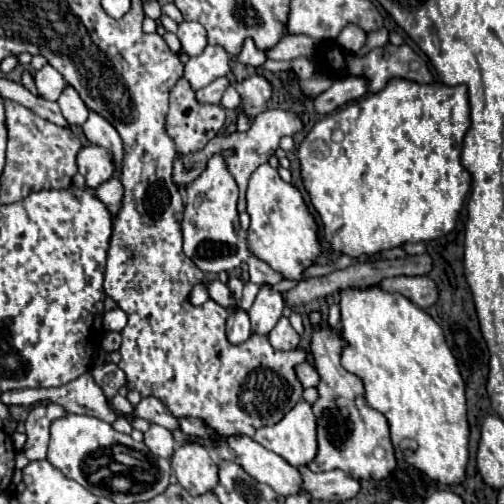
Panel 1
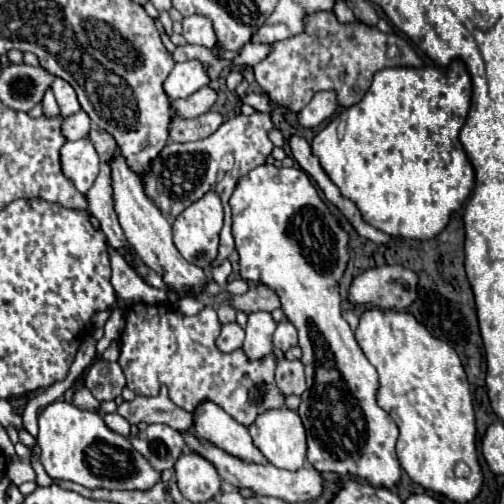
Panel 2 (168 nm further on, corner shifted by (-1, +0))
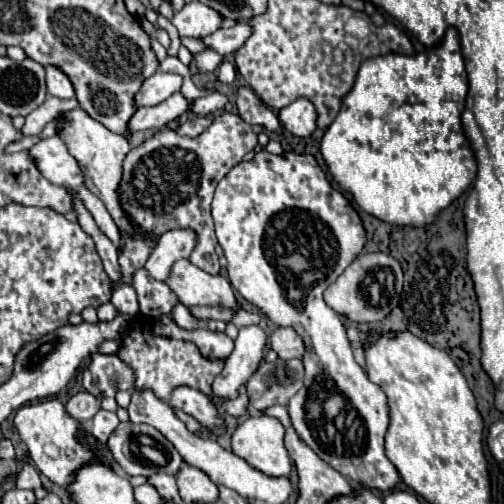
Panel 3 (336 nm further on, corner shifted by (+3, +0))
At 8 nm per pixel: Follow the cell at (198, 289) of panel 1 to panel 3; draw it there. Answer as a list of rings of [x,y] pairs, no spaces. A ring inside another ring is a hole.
[[[176,305],[176,309],[170,313],[170,317],[174,319],[176,325],[180,325],[180,327],[184,327],[184,329],[188,329],[188,331],[200,327],[200,321],[194,319],[194,317],[190,315],[188,307],[184,307],[184,305]]]

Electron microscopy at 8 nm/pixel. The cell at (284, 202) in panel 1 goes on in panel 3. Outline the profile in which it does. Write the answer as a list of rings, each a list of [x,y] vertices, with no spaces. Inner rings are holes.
[[[262,149],[252,161],[234,165],[218,183],[212,199],[212,219],[216,225],[218,243],[228,261],[226,269],[232,287],[272,323],[278,327],[292,327],[304,339],[304,385],[288,403],[288,413],[296,433],[320,459],[348,477],[354,485],[364,485],[364,479],[360,479],[360,467],[372,463],[372,489],[382,493],[390,491],[400,481],[400,473],[384,453],[384,435],[390,425],[386,395],[360,369],[352,355],[340,315],[322,299],[324,289],[336,281],[336,277],[354,261],[356,255],[360,255],[366,245],[366,231],[358,213],[350,201],[330,185],[326,173],[312,155],[296,151],[272,155]]]

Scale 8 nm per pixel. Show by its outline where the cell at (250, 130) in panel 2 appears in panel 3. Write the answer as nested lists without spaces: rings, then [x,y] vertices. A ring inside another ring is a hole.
[[[236,113],[218,115],[212,125],[200,137],[184,137],[176,131],[164,129],[154,133],[150,139],[142,141],[138,147],[132,147],[126,159],[122,161],[122,181],[120,181],[120,205],[128,213],[128,221],[136,225],[136,233],[120,233],[118,247],[118,265],[122,279],[110,283],[112,291],[118,285],[132,283],[132,273],[140,269],[150,257],[156,239],[168,229],[194,229],[196,231],[196,249],[190,253],[188,261],[200,267],[206,273],[218,275],[218,255],[214,253],[218,241],[214,235],[214,221],[210,215],[210,203],[218,181],[242,161],[258,145],[256,133],[252,127],[242,121]]]

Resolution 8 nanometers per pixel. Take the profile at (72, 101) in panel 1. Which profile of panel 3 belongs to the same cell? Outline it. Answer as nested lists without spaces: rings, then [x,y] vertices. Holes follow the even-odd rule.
[[[48,65],[46,67],[46,85],[48,85],[48,93],[60,99],[70,99],[74,97],[74,87],[68,79],[68,75],[58,69],[56,65]]]

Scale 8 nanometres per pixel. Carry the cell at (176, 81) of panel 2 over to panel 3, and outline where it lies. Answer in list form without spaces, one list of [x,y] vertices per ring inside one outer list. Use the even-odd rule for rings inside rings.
[[[156,71],[152,77],[148,77],[144,81],[144,85],[140,87],[140,93],[136,93],[136,97],[134,97],[136,107],[158,105],[160,101],[168,99],[174,91],[180,91],[180,87],[182,87],[182,77],[180,75],[170,75],[170,73]]]

